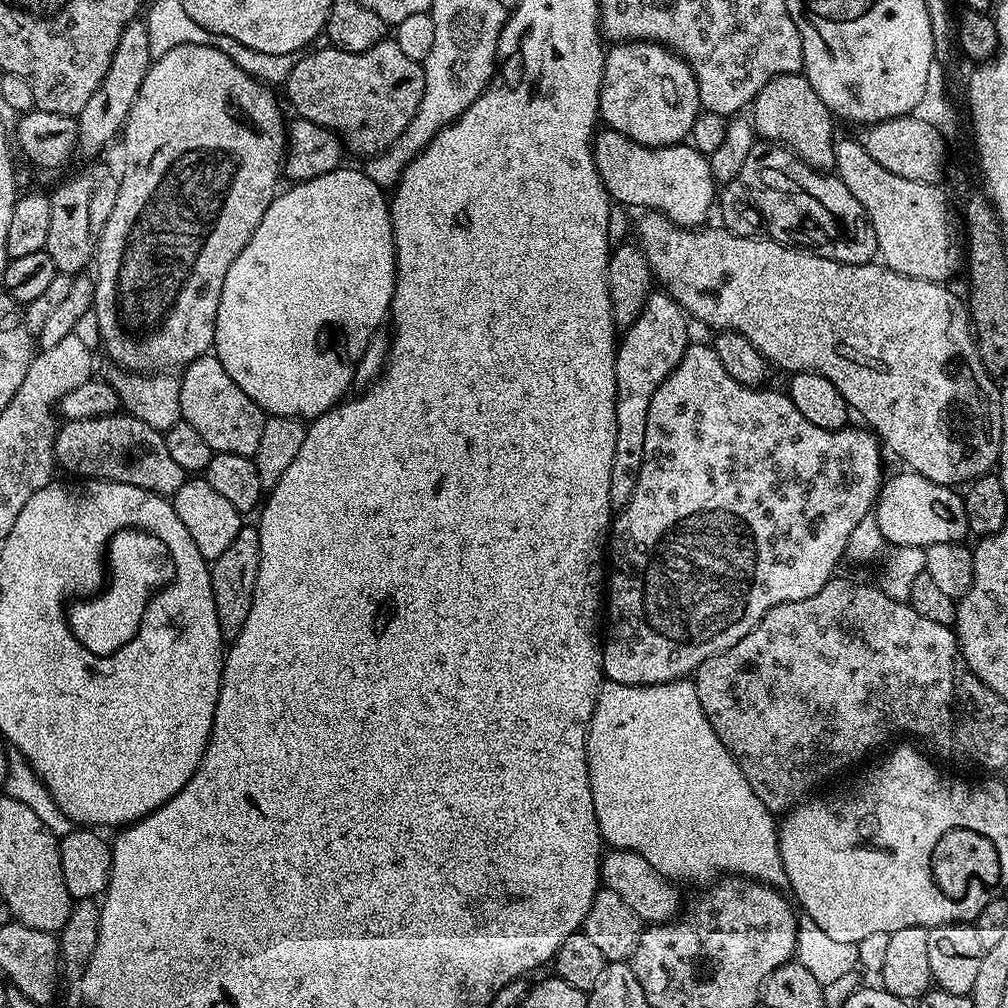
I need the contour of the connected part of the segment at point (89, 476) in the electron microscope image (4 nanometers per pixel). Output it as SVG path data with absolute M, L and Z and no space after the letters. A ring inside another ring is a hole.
M127 414L82 418L61 423L56 429L56 441L52 449L61 469L64 467L70 475L80 476L72 478L83 478L85 481L113 480L126 486L138 486L142 490L153 492L155 496L171 498L184 485L186 479L182 466L178 466L178 462L174 462L174 458L166 450L164 432L152 429L138 417Z

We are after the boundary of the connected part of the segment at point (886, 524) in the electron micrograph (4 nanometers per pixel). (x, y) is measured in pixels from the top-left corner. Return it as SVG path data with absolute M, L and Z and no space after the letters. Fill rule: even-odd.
M877 496L874 515L889 545L925 549L929 544L959 544L969 535L964 498L959 500L882 500Z

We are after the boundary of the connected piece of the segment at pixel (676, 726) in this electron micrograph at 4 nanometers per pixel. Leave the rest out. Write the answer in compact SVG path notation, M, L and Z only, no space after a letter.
M685 678L671 680L665 684L643 684L642 686L619 684L613 680L601 684L594 706L594 714L588 723L588 773L600 838L609 849L621 848L630 850L634 854L642 854L642 858L646 858L646 862L650 862L650 866L654 866L658 874L667 876L673 882L681 882L680 880L712 882L721 874L731 874L773 886L785 883L784 867L780 857L780 833L777 817L770 810L766 810L766 806L762 806L758 794L750 790L750 782L746 782L738 762L734 762L726 746L722 746L718 734L714 734L702 710L702 702L698 702L698 690L691 679Z

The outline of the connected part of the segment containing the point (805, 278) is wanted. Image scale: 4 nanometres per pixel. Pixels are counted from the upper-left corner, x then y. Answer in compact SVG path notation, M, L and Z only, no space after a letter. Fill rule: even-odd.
M645 211L637 226L636 232L640 248L648 259L655 283L667 292L693 321L701 320L715 330L727 330L742 334L756 349L764 355L769 365L777 364L776 368L785 373L817 372L822 378L829 379L838 388L849 409L865 420L863 423L907 466L918 475L924 475L930 482L949 486L964 486L979 476L991 473L997 467L1002 442L1002 410L1000 409L1000 390L997 381L982 366L982 358L976 349L976 338L972 331L972 321L963 299L960 300L944 288L943 283L935 280L919 280L910 278L901 272L884 267L883 263L871 264L840 264L825 256L818 255L814 250L805 250L799 246L779 244L774 239L755 236L736 236L723 226L708 228L679 227L673 220L667 220L661 212Z

